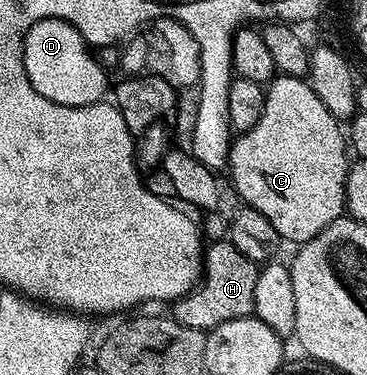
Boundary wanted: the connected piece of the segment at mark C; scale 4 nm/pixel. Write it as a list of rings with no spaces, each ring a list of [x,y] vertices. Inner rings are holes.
[[[278,74],[268,84],[263,105],[263,117],[255,129],[240,132],[232,140],[227,164],[228,178],[236,189],[240,202],[247,207],[259,209],[271,225],[281,234],[282,240],[300,245],[311,241],[327,225],[342,218],[345,211],[345,173],[349,169],[350,160],[347,155],[347,139],[343,134],[342,124],[315,97],[308,82],[304,78],[296,79],[290,75]]]

